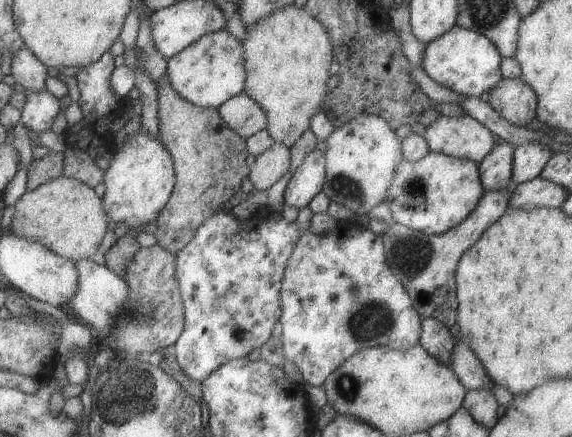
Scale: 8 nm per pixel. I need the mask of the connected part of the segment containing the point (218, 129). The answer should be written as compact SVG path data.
M167 77L157 86L157 103L159 112L159 141L170 154L173 162L175 183L168 197L168 202L157 216L157 228L153 233L158 245L172 256L182 250L194 236L196 229L213 214L228 211L229 204L236 200L247 185L249 167L246 165L245 138L238 136L220 118L217 109L202 108L184 100L172 90Z

